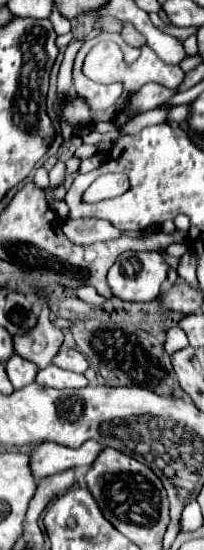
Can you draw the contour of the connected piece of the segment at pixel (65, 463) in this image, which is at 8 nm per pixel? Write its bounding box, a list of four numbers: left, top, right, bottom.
[32,441,102,485]

